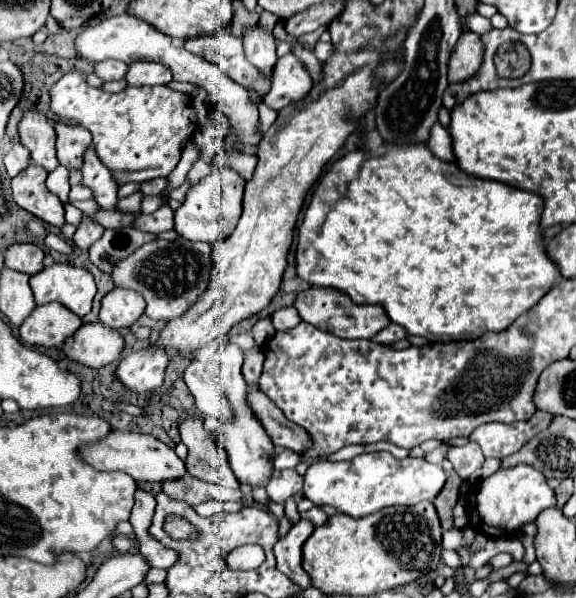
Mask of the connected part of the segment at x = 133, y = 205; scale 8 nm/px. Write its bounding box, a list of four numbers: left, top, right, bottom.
[117,191,144,213]

